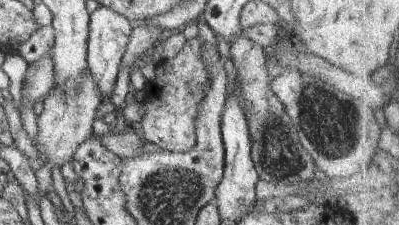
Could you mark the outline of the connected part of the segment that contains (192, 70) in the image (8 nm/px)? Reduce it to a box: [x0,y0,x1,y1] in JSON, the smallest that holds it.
[141,37,211,153]

